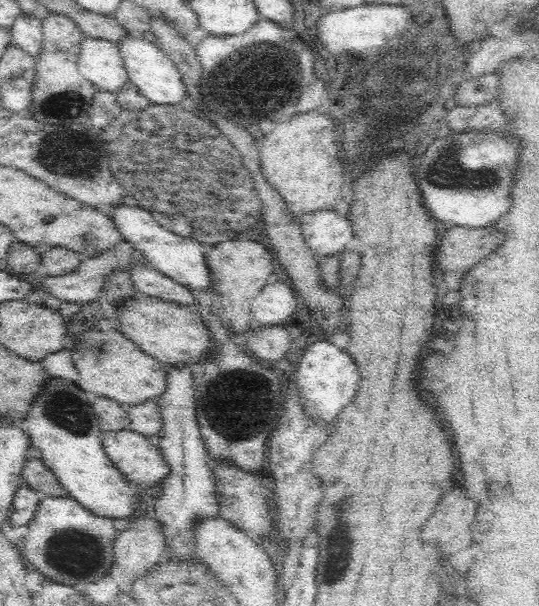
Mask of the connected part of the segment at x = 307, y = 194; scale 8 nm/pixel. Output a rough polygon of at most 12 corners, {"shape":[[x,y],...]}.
{"shape":[[312,110],[274,123],[259,166],[298,220],[346,182],[337,127]]}

